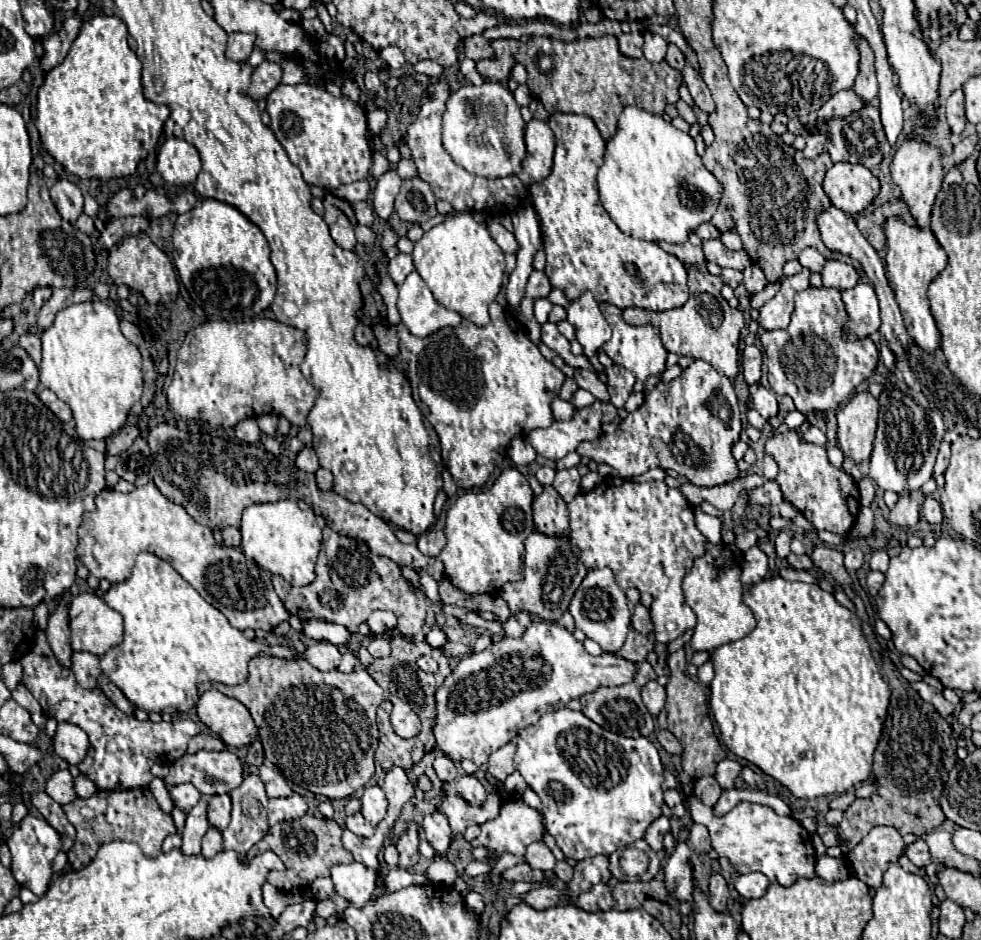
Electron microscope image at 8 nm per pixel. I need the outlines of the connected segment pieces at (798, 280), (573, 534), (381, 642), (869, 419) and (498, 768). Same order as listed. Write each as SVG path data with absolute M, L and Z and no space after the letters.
M802 269L792 277L784 277L780 281L778 293L760 309L758 325L772 331L772 329L786 329L790 323L790 315L794 309L794 295L810 287L808 283L810 271Z
M606 477L596 489L580 493L568 503L570 511L570 541L580 547L582 561L588 569L610 567L614 571L616 583L626 587L636 587L638 591L648 591L654 601L650 607L650 617L654 623L654 637L658 643L670 643L678 639L686 629L696 625L694 611L684 603L682 579L690 573L694 559L704 553L704 535L694 525L694 509L680 489L670 489L664 481L634 483L622 477Z
M374 637L370 643L368 643L368 647L366 647L368 651L370 651L370 655L372 657L388 657L390 655L390 641L386 639L386 637Z
M870 391L856 393L836 413L838 447L856 463L866 463L872 453L872 441L878 421L878 399Z
M508 743L508 745L504 745L504 747L500 747L498 751L494 751L492 755L490 755L490 767L488 767L488 771L496 777L496 779L500 779L500 781L504 781L512 771L514 771L514 755L516 755L516 745L514 743Z

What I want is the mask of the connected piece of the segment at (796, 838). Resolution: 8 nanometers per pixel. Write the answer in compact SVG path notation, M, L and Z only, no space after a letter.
M690 797L690 815L694 823L700 823L710 831L712 847L718 855L728 857L734 871L740 875L760 871L782 887L790 887L798 877L816 877L816 851L812 837L792 817L776 815L774 809L756 803L738 803L730 813L718 817L714 815L714 809L702 805L696 797Z

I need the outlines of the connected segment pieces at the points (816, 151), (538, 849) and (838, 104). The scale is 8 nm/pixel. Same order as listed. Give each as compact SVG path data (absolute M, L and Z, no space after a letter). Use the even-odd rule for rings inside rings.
M806 135L806 147L804 147L804 157L806 159L814 159L824 151L824 143L826 143L826 135Z
M536 841L536 843L528 845L528 849L526 849L526 863L534 869L546 871L546 869L554 869L556 859L554 859L552 851L542 841Z
M848 89L848 91L840 91L836 95L832 95L818 111L818 119L830 119L830 117L846 117L854 111L860 111L864 107L864 99L860 95L856 95L856 91Z

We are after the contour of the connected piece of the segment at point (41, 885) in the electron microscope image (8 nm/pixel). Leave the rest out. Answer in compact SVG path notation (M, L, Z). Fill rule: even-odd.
M26 815L20 825L14 829L14 833L10 835L10 839L6 841L6 845L10 847L12 853L12 873L16 877L16 881L22 887L28 887L32 893L36 895L44 895L52 877L52 861L56 857L56 853L60 851L62 843L60 843L60 835L44 821L38 819L34 815Z

